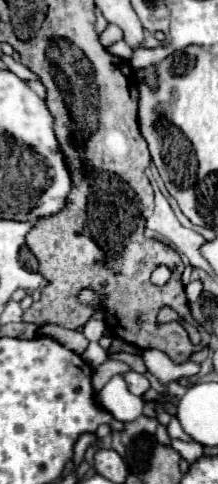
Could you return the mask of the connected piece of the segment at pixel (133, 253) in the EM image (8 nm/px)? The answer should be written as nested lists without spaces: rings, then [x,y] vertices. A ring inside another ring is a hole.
[[[72,172],[72,192],[68,196],[68,204],[64,206],[64,210],[52,218],[40,220],[26,236],[26,246],[38,258],[40,274],[48,280],[48,284],[42,290],[40,302],[32,304],[24,312],[24,322],[32,322],[38,328],[46,324],[58,324],[68,330],[76,330],[84,326],[92,316],[90,308],[78,306],[76,294],[82,288],[96,288],[104,296],[106,324],[112,336],[118,336],[138,348],[158,348],[166,352],[174,362],[186,362],[190,354],[202,346],[194,346],[188,340],[188,334],[176,322],[156,326],[158,310],[162,306],[170,306],[186,322],[200,328],[200,324],[196,324],[196,320],[190,314],[184,286],[180,284],[184,264],[178,252],[160,240],[144,238],[140,236],[140,232],[136,232],[136,236],[128,236],[128,240],[124,240],[124,248],[116,252],[112,260],[108,260],[108,266],[102,266],[102,248],[84,232],[84,208],[88,208],[88,180],[84,180],[84,172]],[[160,264],[166,264],[172,270],[172,278],[164,286],[154,286],[150,282],[150,274]]]

